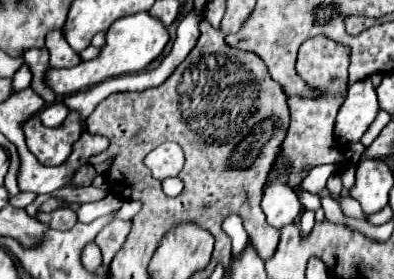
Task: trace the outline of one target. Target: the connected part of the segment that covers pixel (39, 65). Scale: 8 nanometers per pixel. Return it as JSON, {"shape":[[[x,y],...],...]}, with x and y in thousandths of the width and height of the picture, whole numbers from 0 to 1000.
{"shape":[[[114,172],[104,179],[69,179],[58,194],[58,215],[63,229],[74,237],[79,265],[84,265],[84,287],[79,287],[79,315],[119,366],[119,373],[135,373],[145,358],[140,330],[124,315],[119,301],[119,258],[124,258],[124,186]]]}

